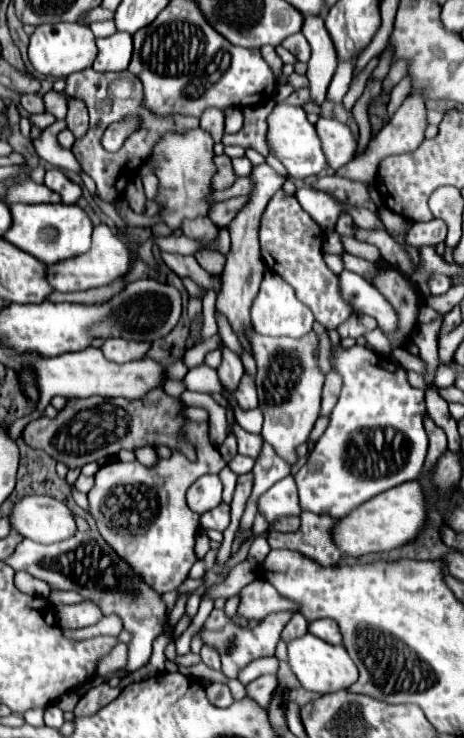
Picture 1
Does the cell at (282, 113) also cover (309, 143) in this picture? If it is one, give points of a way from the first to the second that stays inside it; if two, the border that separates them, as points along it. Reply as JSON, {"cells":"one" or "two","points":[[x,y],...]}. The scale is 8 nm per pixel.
{"cells":"one","points":[[308,143]]}

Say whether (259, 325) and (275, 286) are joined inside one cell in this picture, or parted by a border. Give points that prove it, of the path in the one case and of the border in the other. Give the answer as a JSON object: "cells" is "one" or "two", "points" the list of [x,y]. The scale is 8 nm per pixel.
{"cells":"one","points":[[270,301]]}

